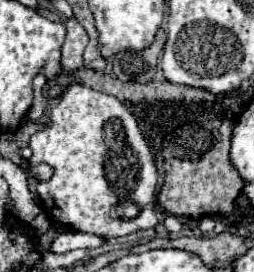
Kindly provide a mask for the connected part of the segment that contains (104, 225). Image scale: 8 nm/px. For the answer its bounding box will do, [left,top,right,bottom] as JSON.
[28,83,157,239]

